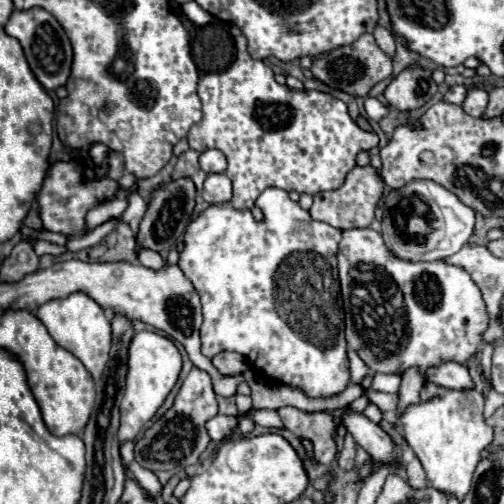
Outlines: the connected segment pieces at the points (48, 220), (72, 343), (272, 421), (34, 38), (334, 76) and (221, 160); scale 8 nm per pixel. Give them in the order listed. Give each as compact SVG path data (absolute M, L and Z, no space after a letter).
M108 153L108 159L106 159L106 165L98 167L96 171L86 171L88 175L88 183L82 181L84 173L82 169L76 165L76 163L56 163L54 167L50 167L46 179L44 179L44 185L38 193L38 205L40 205L40 211L42 211L42 221L44 221L44 229L48 231L56 231L56 233L66 233L70 237L78 237L84 233L84 215L88 213L88 209L92 209L98 201L106 199L106 197L112 197L116 191L118 191L118 185L116 181L104 177L108 167L120 167L120 155L116 153Z
M72 293L64 299L52 299L52 301L44 303L36 311L36 315L46 325L48 333L54 337L54 341L60 347L64 347L66 351L70 351L72 355L76 355L84 363L84 367L92 373L94 379L98 379L102 375L102 369L108 363L112 331L108 317L104 315L104 309L96 301L92 301L92 297L88 297L86 293Z
M254 409L254 411L250 411L250 417L256 425L270 427L270 429L284 429L282 421L274 409Z
M40 7L26 9L26 11L18 11L18 9L12 11L12 15L6 23L6 33L20 41L24 55L28 59L28 65L44 89L52 91L66 83L66 79L70 75L70 65L72 65L72 47L70 47L70 41L64 33L62 25L48 11L44 11Z
M364 33L364 37L358 37L350 47L344 45L340 49L332 49L332 53L324 53L312 59L310 71L316 81L328 87L336 87L352 97L366 97L376 83L392 75L392 59L376 45L370 33Z
M208 149L200 153L200 167L206 173L222 173L226 169L226 157L218 149Z

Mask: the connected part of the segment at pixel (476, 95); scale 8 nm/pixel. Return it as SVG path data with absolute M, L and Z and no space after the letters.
M472 87L462 103L462 109L472 117L480 117L482 111L486 109L486 105L488 105L488 93L484 89Z

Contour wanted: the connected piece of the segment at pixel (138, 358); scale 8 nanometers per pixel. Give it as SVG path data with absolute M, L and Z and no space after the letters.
M138 331L134 333L130 347L128 347L128 377L126 377L126 393L120 403L120 429L118 429L118 443L136 441L140 429L156 415L168 393L178 381L182 369L182 357L178 347L168 339L152 331Z

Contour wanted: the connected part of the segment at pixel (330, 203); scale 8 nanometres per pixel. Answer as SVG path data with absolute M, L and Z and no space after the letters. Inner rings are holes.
M354 167L348 177L346 183L340 189L334 191L322 191L314 195L314 205L310 207L310 215L316 221L328 223L336 229L352 229L352 227L370 227L370 223L374 221L374 209L382 197L384 191L384 181L382 177L376 173L374 167Z

